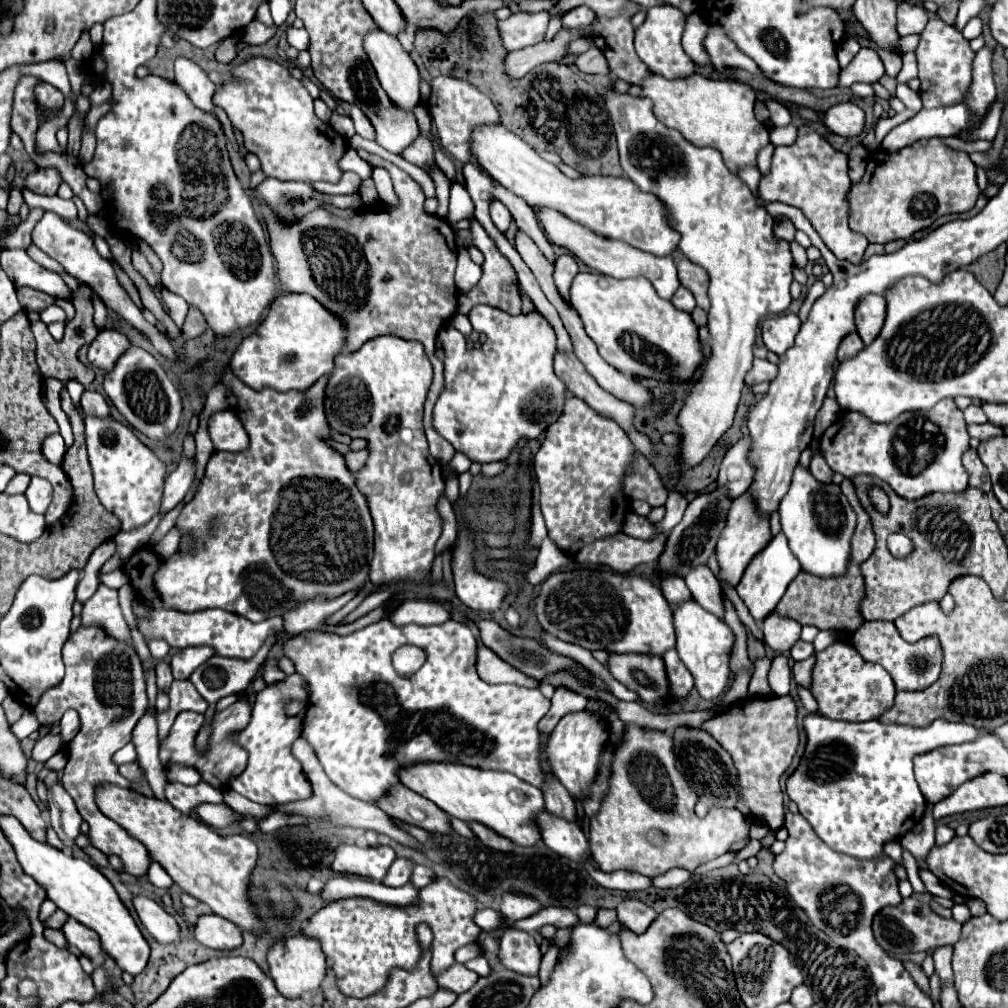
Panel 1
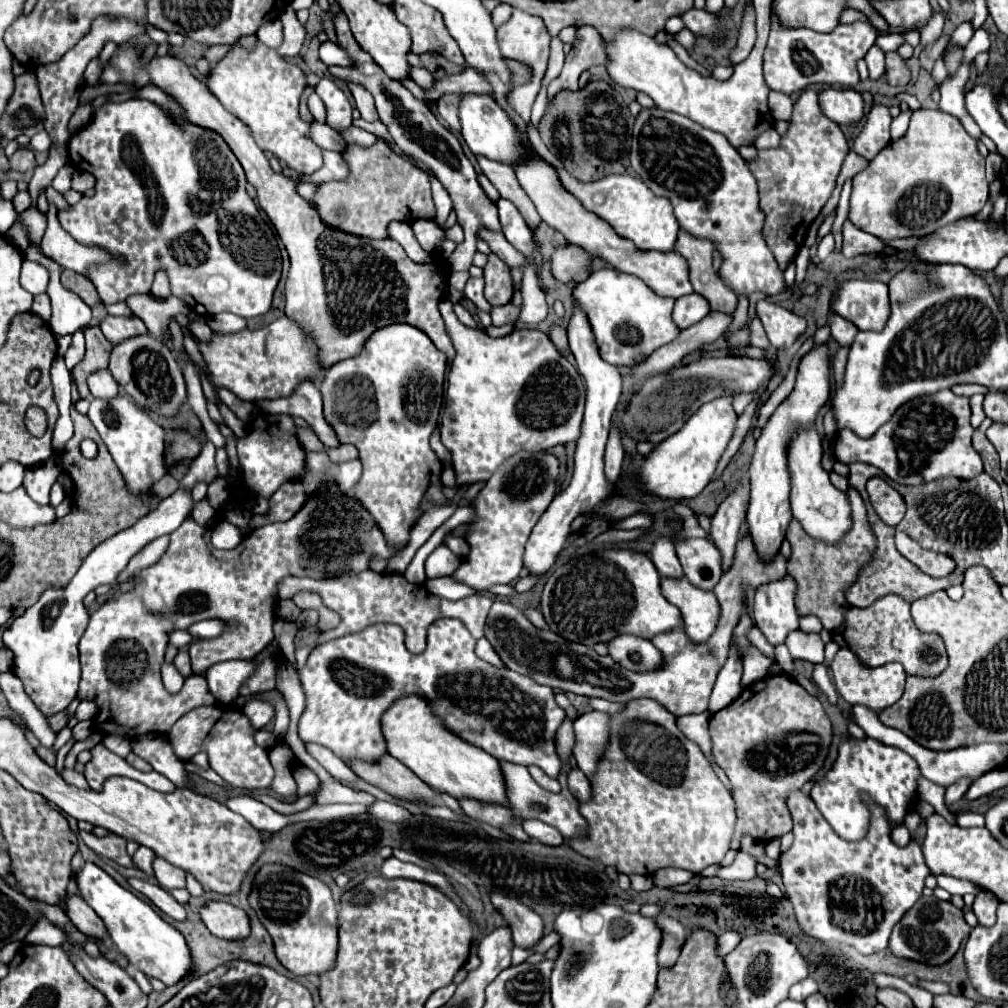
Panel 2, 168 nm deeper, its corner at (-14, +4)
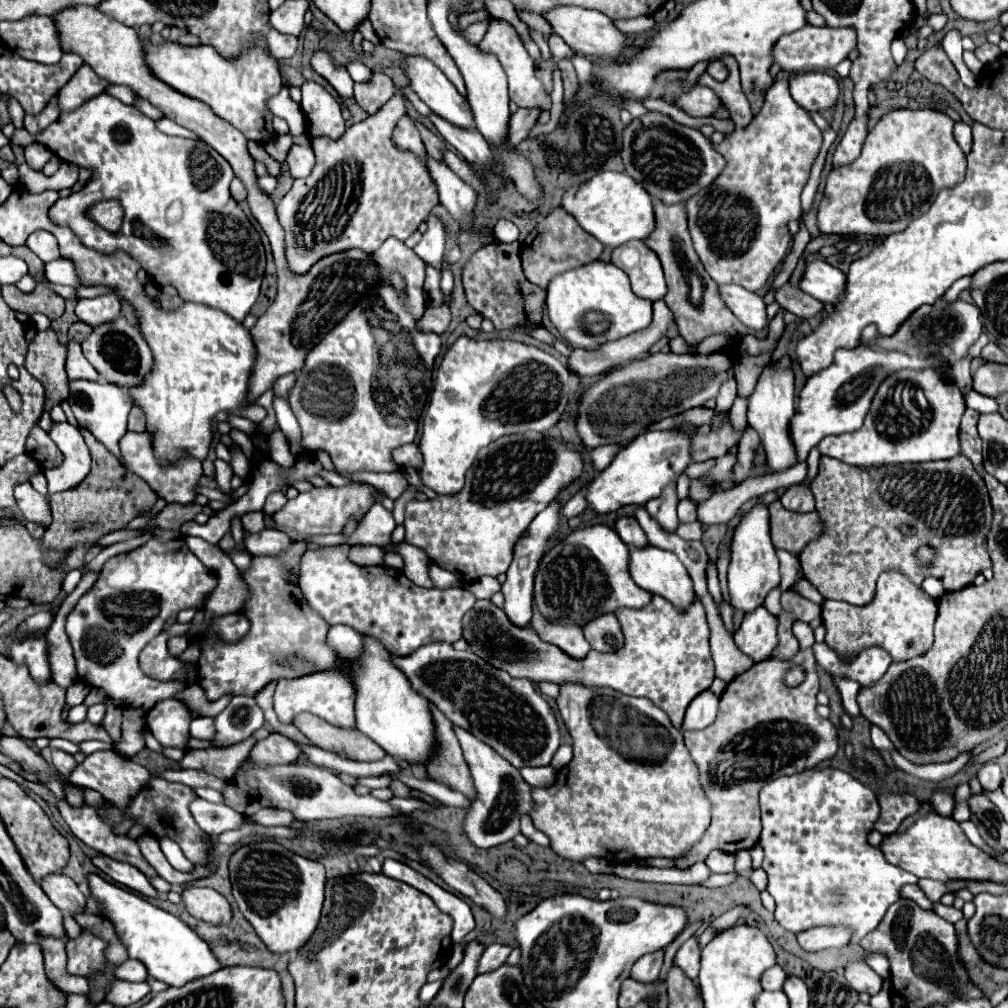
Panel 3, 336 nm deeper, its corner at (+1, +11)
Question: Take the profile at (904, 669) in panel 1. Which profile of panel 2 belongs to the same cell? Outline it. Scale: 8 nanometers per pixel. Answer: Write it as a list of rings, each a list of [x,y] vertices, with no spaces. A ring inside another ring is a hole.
[[[887,594],[867,608],[849,608],[843,620],[841,638],[843,638],[843,646],[847,646],[859,658],[859,662],[869,668],[877,668],[887,662],[901,662],[909,676],[937,676],[947,668],[947,652],[945,652],[941,636],[933,632],[929,634],[929,632],[917,630],[911,618],[911,604],[903,600],[899,594]]]

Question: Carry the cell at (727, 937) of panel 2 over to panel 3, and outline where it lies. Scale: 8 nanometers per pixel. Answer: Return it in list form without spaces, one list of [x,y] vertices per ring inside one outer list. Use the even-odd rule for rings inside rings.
[[[690,937],[686,943],[682,943],[682,947],[678,949],[674,961],[676,965],[690,977],[696,979],[698,977],[698,969],[700,969],[700,945],[696,937]]]

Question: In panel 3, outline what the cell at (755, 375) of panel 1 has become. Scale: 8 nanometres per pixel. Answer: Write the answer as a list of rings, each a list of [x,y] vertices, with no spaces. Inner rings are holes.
[[[728,351],[714,353],[654,353],[624,367],[612,369],[602,381],[588,387],[580,397],[576,429],[582,441],[594,449],[620,443],[646,431],[652,423],[678,415],[684,409],[704,405],[716,397],[722,383],[734,379],[734,357]]]

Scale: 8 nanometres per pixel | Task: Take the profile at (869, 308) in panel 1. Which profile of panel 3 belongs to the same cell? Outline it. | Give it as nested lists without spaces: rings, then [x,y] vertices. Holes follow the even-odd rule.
[[[822,259],[806,263],[806,273],[800,281],[800,289],[822,303],[836,305],[844,295],[846,275]]]

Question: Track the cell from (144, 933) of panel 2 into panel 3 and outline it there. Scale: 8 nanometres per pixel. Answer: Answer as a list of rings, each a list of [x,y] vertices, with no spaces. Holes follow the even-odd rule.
[[[96,873],[88,875],[88,887],[90,897],[98,903],[100,917],[112,923],[118,939],[128,951],[128,957],[144,963],[150,977],[164,981],[166,985],[186,985],[186,981],[206,977],[220,969],[220,963],[216,961],[216,957],[212,957],[208,945],[200,937],[196,937],[196,933],[192,933],[192,929],[178,917],[158,909],[156,905],[126,889],[116,887],[114,883],[104,881]]]

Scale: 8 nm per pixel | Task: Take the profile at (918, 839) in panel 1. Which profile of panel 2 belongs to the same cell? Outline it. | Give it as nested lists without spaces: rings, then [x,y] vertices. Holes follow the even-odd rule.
[[[959,778],[955,784],[951,784],[951,786],[947,788],[947,792],[945,792],[945,802],[947,802],[947,804],[953,804],[953,802],[961,800],[961,798],[965,796],[965,792],[967,792],[969,786],[971,786],[971,780],[969,780],[969,778],[965,778],[965,780]]]

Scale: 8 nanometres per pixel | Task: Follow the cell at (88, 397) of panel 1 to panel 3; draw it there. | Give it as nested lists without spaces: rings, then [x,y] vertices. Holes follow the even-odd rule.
[[[70,343],[70,345],[68,345],[66,373],[68,373],[70,379],[86,379],[86,381],[96,381],[96,379],[100,379],[100,375],[98,375],[96,369],[88,363],[88,359],[84,357],[80,345],[76,345],[76,343]]]

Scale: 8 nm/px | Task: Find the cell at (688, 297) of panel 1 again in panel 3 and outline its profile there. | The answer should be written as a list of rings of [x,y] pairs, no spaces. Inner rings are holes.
[[[660,299],[654,303],[654,319],[652,319],[652,325],[648,329],[642,329],[642,331],[636,331],[620,341],[610,341],[610,343],[604,343],[600,345],[598,349],[592,349],[592,351],[586,351],[586,349],[574,349],[568,357],[568,367],[578,375],[578,377],[592,377],[592,375],[600,375],[600,373],[606,373],[614,367],[620,367],[620,365],[626,365],[634,359],[642,359],[648,355],[650,347],[662,339],[666,333],[668,333],[668,327],[674,323],[674,317],[672,317],[672,311],[668,309],[666,301]]]

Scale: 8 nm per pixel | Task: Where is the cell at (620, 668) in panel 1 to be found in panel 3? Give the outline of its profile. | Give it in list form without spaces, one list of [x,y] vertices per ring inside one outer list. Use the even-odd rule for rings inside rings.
[[[612,613],[584,625],[584,637],[600,653],[614,653],[624,645],[620,623]]]

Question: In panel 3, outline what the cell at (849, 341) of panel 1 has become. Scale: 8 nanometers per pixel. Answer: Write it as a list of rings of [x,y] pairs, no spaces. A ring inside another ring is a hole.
[[[788,283],[784,287],[780,287],[780,291],[776,293],[776,301],[780,303],[780,307],[784,307],[786,311],[794,313],[800,319],[810,319],[824,311],[824,303],[816,301],[814,297],[806,295],[800,289],[790,287]]]

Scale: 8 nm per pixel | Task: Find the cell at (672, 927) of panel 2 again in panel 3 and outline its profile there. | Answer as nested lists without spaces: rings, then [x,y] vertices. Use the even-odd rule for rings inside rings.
[[[658,949],[656,953],[646,953],[632,967],[632,979],[644,981],[644,983],[658,979],[662,963],[664,963],[664,949]]]

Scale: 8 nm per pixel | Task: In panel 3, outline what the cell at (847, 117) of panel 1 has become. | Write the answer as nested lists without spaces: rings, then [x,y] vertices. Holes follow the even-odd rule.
[[[808,71],[790,77],[792,99],[806,111],[832,109],[840,97],[838,81],[822,71]]]

